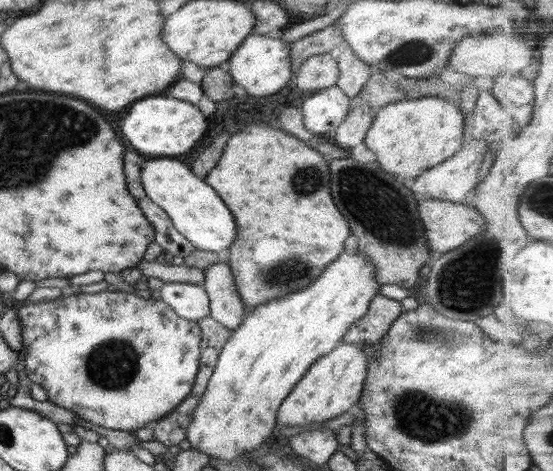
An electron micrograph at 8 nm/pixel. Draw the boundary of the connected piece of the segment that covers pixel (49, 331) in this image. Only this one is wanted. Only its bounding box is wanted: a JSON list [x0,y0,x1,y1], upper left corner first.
[17,291,201,431]

